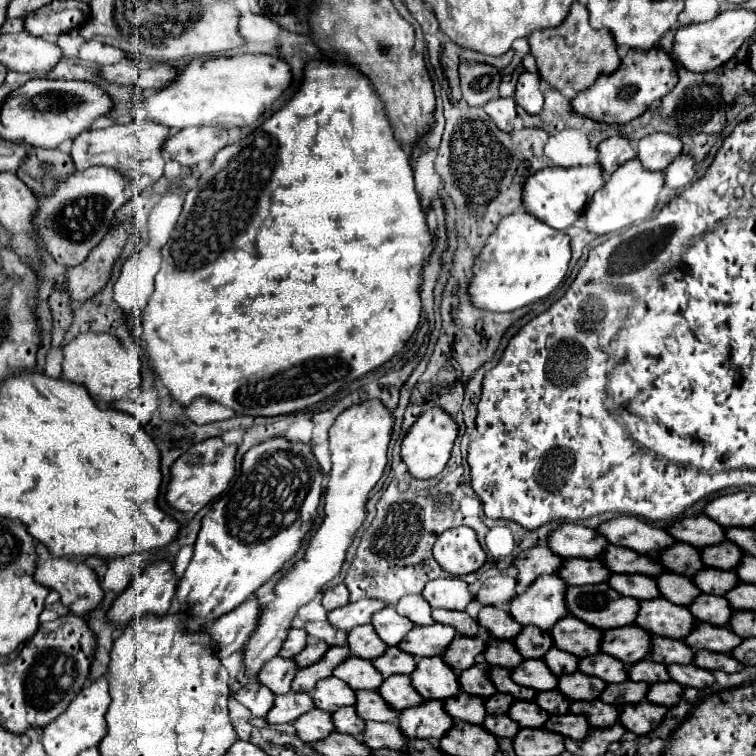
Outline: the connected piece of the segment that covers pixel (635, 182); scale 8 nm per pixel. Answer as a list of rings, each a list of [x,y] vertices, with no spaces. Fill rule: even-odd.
[[[638,159],[624,163],[622,167],[618,167],[618,171],[614,171],[608,177],[604,187],[598,189],[592,197],[592,201],[586,205],[586,211],[584,211],[586,231],[600,237],[600,235],[620,231],[620,229],[632,225],[634,221],[648,219],[656,207],[656,199],[658,199],[662,185],[664,185],[664,173],[662,171],[658,171],[658,173],[646,171]]]

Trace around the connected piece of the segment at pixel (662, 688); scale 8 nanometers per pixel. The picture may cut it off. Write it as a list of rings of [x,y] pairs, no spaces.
[[[676,681],[656,683],[656,685],[650,685],[648,701],[664,705],[664,707],[674,707],[674,705],[680,703],[682,695],[684,695],[684,687],[680,683],[676,683]]]

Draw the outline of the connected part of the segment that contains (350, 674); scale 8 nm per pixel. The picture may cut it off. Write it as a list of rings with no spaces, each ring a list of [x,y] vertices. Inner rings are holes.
[[[350,657],[344,663],[340,663],[334,669],[334,677],[346,681],[354,691],[358,691],[358,689],[376,691],[380,687],[380,683],[384,681],[380,671],[376,671],[376,667],[370,661],[358,659],[358,657]]]

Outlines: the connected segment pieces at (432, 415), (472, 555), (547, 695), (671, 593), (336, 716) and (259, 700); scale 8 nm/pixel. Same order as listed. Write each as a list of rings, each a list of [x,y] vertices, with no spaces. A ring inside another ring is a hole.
[[[432,407],[432,411],[424,411],[424,415],[420,415],[420,419],[416,419],[414,425],[408,429],[400,451],[402,461],[408,465],[408,471],[418,479],[436,477],[448,463],[456,437],[458,423],[454,421],[454,417],[448,415],[446,411],[440,411],[440,407]]]
[[[456,527],[444,531],[434,543],[434,559],[450,575],[468,575],[484,565],[486,553],[474,529]]]
[[[554,689],[554,691],[538,691],[534,701],[536,701],[536,705],[540,709],[544,709],[550,715],[564,715],[564,713],[568,713],[568,705],[570,705],[570,701],[558,689]]]
[[[666,571],[656,577],[656,583],[658,583],[660,595],[676,605],[688,607],[688,603],[692,603],[692,599],[696,599],[696,595],[700,595],[700,591],[692,583],[692,579],[684,579],[684,575]]]
[[[340,707],[338,711],[334,711],[332,723],[336,731],[348,733],[354,737],[358,737],[360,731],[364,731],[364,719],[360,719],[352,707]]]
[[[248,683],[244,685],[240,691],[234,693],[234,699],[238,703],[242,703],[246,709],[250,709],[252,717],[264,717],[266,711],[272,709],[272,703],[274,703],[274,693],[268,691],[268,687],[264,687],[262,683]]]

